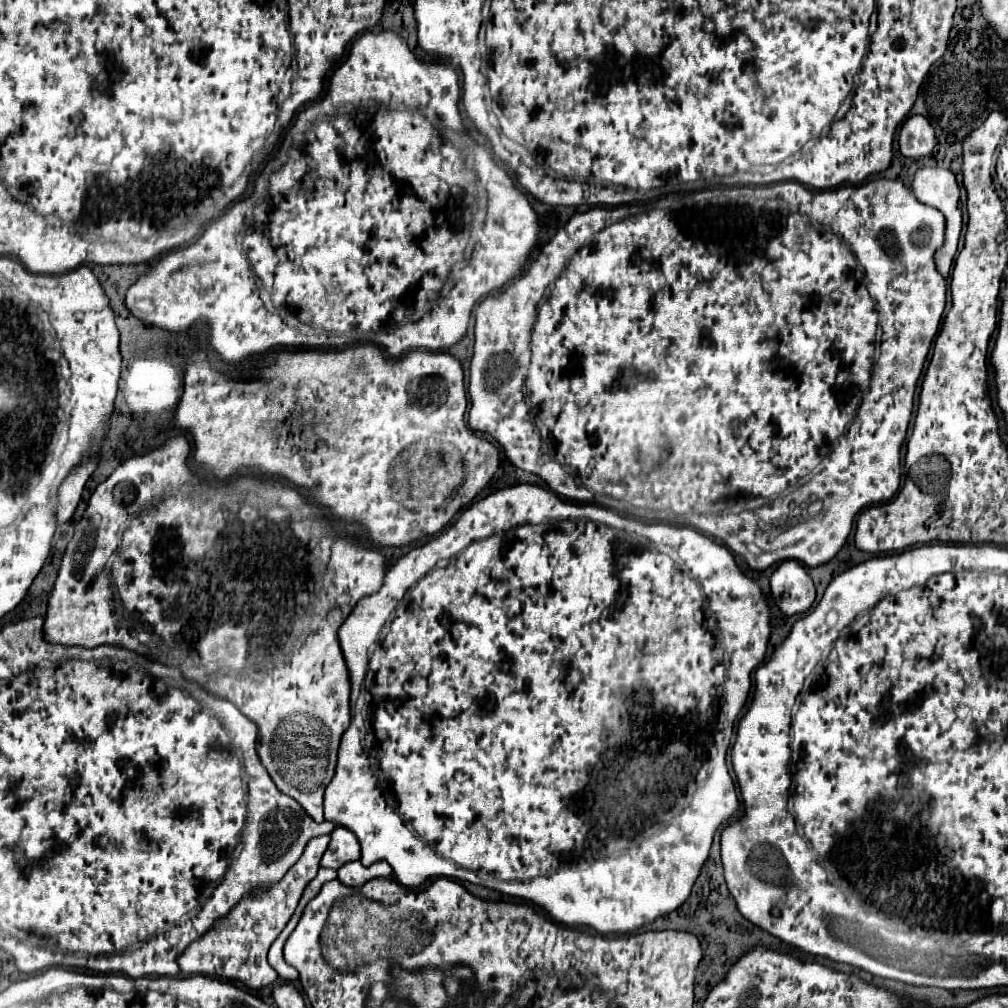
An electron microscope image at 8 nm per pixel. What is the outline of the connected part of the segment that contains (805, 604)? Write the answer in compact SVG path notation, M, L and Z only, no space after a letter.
M784 561L770 577L770 595L784 615L796 615L812 607L816 589L800 563Z

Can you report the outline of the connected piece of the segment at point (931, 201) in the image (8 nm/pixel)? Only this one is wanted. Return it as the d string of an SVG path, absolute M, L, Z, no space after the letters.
M924 167L924 169L918 169L914 179L912 179L912 191L914 195L930 205L930 207L936 207L938 211L942 211L942 215L946 217L946 235L944 235L944 245L934 253L934 263L938 267L938 273L942 277L948 279L950 275L950 267L952 267L952 261L954 261L954 255L958 251L958 237L960 237L960 229L962 229L962 209L960 209L960 187L956 183L956 177L950 169L936 169L936 167Z

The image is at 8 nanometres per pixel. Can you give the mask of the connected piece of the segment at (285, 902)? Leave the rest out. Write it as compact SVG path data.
M330 835L314 837L306 845L296 865L292 865L278 883L268 885L260 893L242 897L242 901L226 917L216 919L214 927L210 927L210 931L206 931L198 941L192 941L186 947L186 951L178 957L180 971L184 975L212 975L212 977L222 977L222 979L234 979L234 981L244 983L248 989L264 989L276 983L278 975L268 965L266 953L270 945L274 943L274 939L280 935L280 931L290 921L302 897L302 891L316 877L318 867L320 867L320 857L324 855L328 843L330 843Z

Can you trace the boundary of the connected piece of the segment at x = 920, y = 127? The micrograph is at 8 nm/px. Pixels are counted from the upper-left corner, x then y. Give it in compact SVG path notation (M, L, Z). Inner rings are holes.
M910 115L900 127L898 147L904 157L926 157L936 145L934 129L924 115Z

